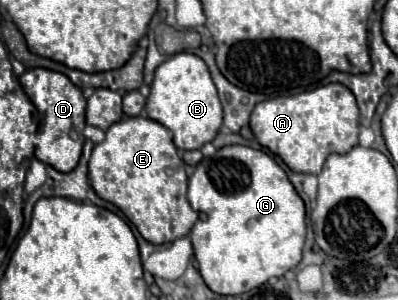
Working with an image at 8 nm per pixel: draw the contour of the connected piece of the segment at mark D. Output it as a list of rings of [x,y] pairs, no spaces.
[[[35,67],[27,69],[21,77],[21,85],[27,93],[27,97],[33,101],[37,111],[43,115],[43,123],[37,131],[37,147],[35,147],[35,157],[41,159],[43,163],[55,167],[57,171],[71,171],[77,165],[77,159],[81,157],[83,149],[83,127],[85,127],[85,107],[87,101],[81,93],[79,87],[75,87],[67,75]]]

